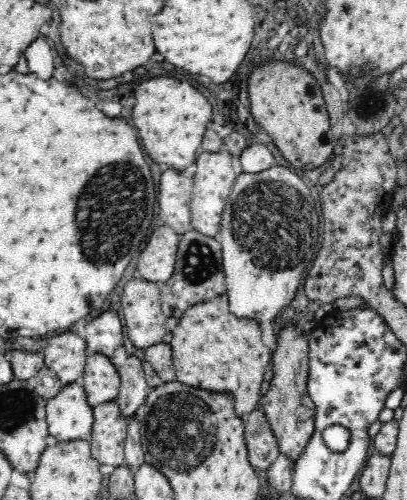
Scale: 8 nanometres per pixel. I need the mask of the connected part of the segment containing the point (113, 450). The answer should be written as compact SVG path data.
M116 401L92 407L94 421L91 433L92 456L100 464L119 467L124 464L124 442L127 434L127 419Z

